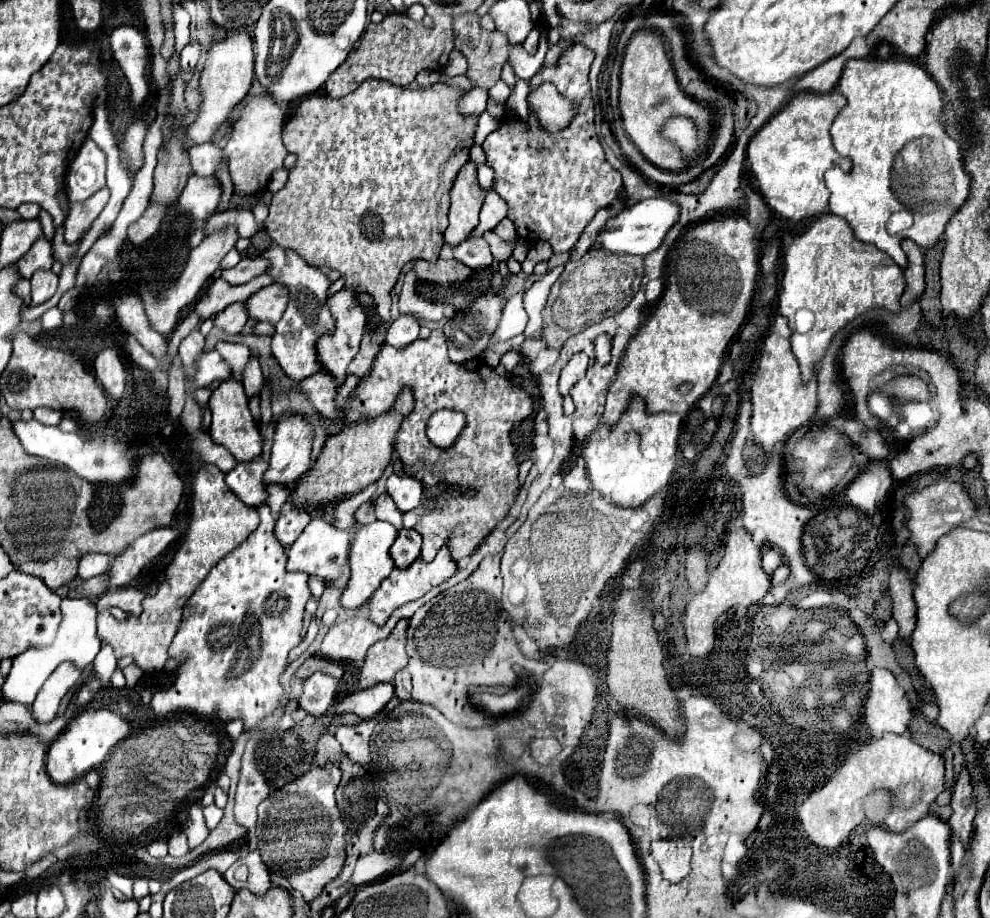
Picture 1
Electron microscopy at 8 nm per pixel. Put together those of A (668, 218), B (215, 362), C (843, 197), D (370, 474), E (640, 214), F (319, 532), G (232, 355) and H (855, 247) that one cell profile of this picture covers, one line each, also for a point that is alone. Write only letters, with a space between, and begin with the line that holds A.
A E
B
C
D
F
G
H

